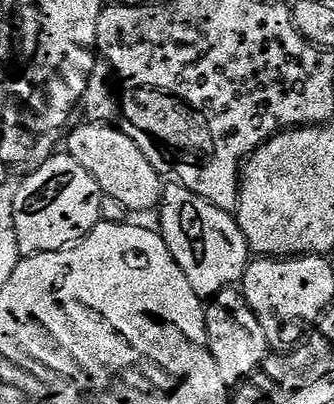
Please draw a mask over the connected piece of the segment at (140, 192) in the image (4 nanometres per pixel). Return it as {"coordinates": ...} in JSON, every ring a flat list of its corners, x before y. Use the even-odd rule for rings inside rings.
{"coordinates":[[84,121,83,124,72,129,65,138,65,150,97,180,100,190,106,197,113,200,121,200,128,212,135,210,154,211,159,203,163,201,164,179,149,164,145,152,137,148,125,132,115,129,110,124,102,122],[69,135,69,136,68,136]]}

